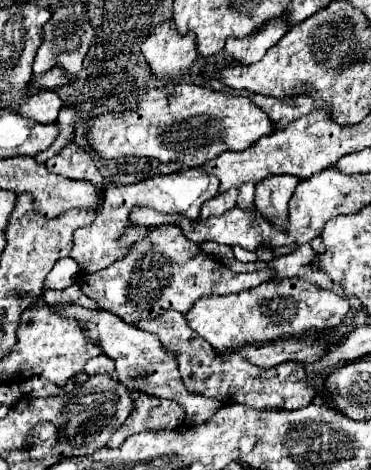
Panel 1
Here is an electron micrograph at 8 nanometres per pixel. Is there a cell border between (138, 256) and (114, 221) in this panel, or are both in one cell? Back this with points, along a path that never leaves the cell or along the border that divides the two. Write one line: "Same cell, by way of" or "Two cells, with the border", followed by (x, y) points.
Two cells, with the border (80, 275), (103, 270), (111, 266), (116, 260), (123, 258), (130, 251), (132, 244), (146, 236), (148, 229)

